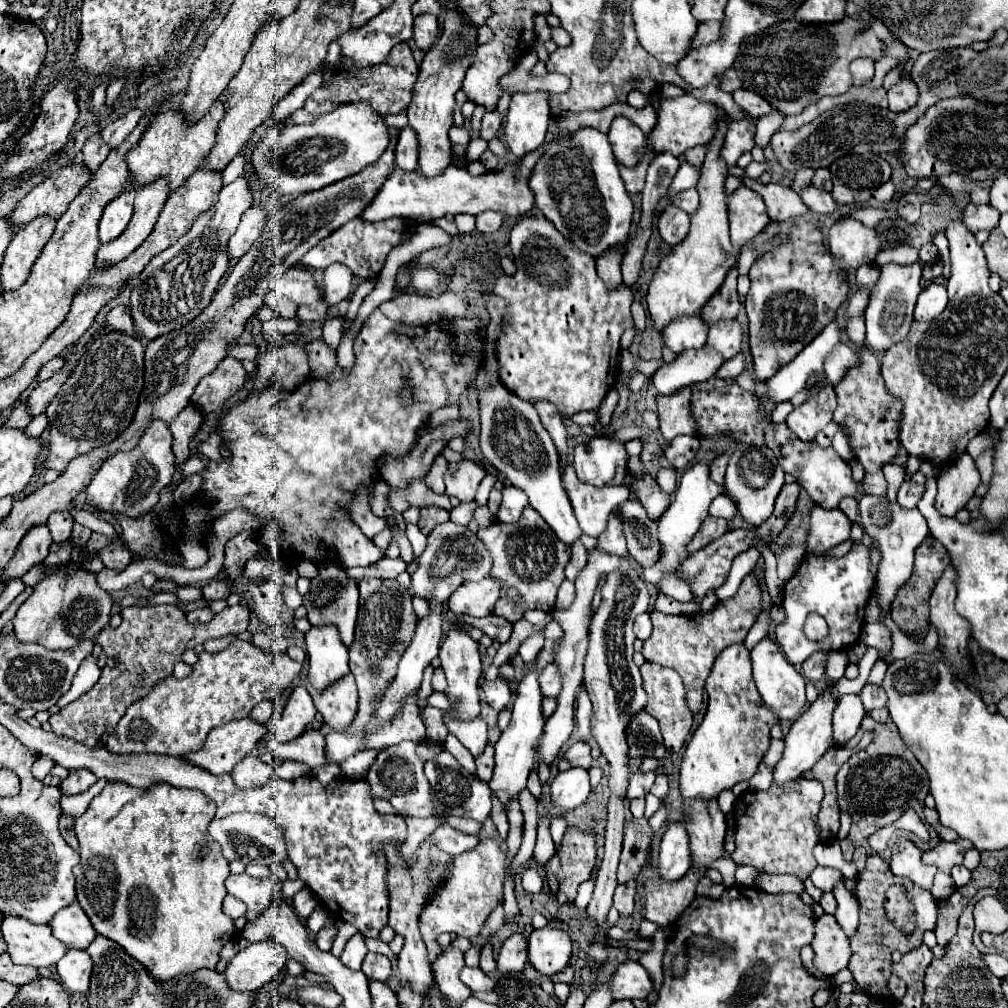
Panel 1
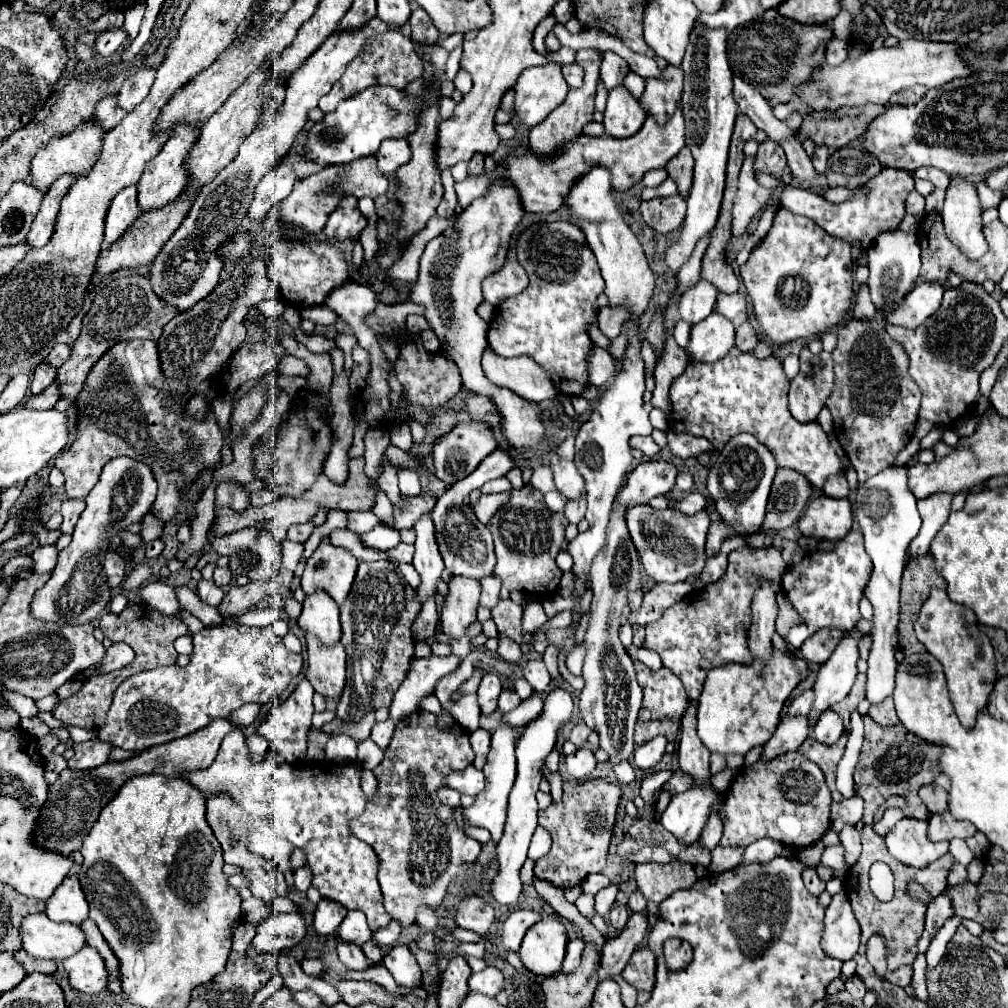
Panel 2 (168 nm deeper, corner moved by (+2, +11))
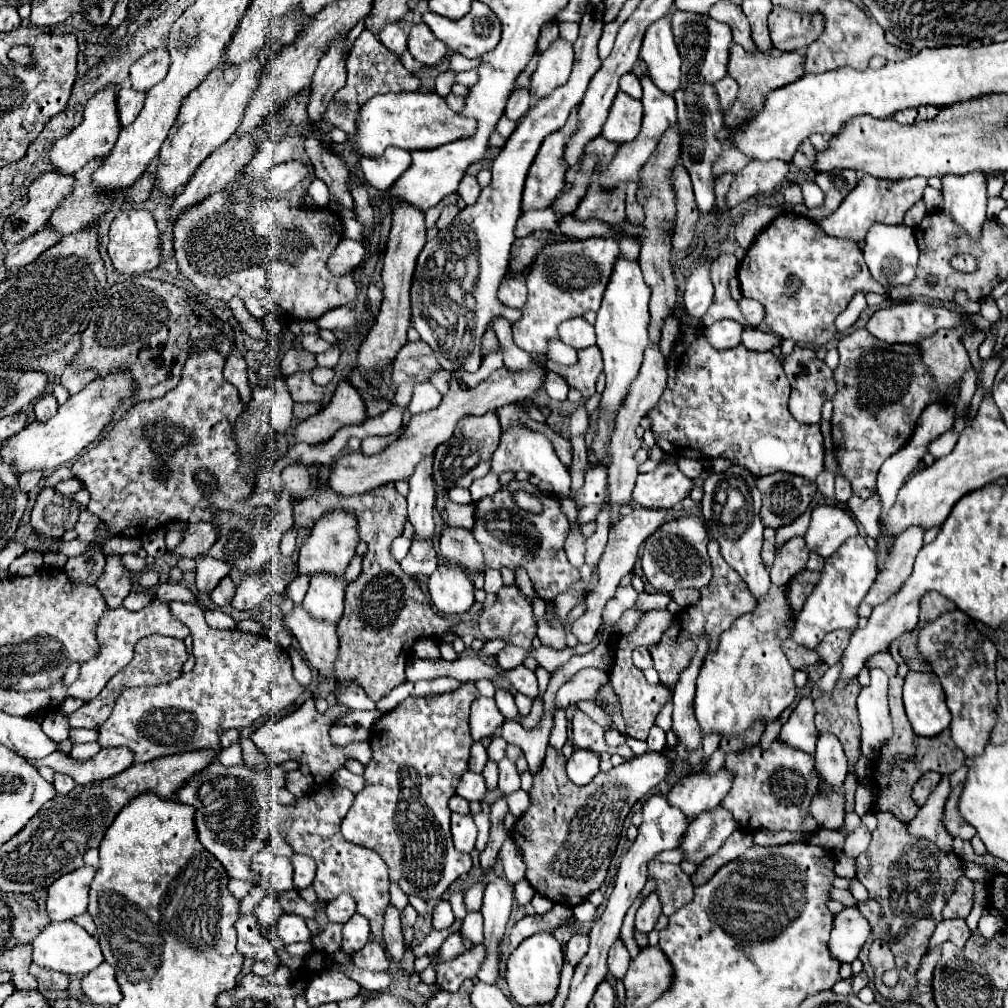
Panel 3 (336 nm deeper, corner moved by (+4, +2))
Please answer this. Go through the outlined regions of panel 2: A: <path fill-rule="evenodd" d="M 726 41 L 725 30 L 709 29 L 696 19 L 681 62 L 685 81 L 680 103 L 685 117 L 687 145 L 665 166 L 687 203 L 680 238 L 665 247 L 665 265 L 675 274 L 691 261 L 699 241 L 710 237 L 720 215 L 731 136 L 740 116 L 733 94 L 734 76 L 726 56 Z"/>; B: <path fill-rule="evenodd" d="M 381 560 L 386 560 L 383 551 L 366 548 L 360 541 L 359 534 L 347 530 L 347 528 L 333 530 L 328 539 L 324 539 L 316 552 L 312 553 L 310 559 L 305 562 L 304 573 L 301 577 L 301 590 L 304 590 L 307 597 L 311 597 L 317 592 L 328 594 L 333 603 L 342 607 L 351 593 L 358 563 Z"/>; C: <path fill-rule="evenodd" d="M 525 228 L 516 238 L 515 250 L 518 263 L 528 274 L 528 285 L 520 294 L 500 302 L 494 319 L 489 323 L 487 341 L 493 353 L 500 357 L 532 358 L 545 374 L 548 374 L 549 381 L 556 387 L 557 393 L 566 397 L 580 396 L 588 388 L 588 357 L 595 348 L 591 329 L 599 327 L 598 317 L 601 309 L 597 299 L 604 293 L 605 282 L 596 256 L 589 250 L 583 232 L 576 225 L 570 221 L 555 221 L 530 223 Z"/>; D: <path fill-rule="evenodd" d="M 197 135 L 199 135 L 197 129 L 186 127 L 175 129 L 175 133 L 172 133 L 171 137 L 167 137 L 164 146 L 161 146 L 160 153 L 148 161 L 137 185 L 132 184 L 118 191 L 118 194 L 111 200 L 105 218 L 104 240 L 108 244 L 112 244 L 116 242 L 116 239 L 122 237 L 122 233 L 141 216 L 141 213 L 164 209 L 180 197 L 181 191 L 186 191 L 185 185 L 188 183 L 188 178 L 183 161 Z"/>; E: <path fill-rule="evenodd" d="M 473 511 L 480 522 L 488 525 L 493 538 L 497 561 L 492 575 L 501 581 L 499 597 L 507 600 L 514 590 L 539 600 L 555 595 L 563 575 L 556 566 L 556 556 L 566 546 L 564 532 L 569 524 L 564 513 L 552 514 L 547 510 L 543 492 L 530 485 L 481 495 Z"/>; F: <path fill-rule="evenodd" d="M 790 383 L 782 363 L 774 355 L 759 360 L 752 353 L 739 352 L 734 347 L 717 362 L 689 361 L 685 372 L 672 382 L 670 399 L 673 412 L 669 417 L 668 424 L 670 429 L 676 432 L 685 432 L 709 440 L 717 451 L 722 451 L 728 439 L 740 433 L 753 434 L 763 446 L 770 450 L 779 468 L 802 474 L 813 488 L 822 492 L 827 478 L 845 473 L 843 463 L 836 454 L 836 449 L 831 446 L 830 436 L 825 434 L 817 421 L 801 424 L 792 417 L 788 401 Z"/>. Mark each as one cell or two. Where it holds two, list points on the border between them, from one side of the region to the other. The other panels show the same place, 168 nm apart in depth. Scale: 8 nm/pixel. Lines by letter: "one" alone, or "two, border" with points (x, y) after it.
A: two, border (688, 145), (694, 164), (692, 181), (686, 199)
B: two, border (328, 538), (334, 545), (349, 551), (359, 561)
C: one
D: two, border (137, 185), (136, 202), (141, 212)
E: two, border (511, 491), (507, 502), (493, 514), (487, 522), (488, 524)
F: one

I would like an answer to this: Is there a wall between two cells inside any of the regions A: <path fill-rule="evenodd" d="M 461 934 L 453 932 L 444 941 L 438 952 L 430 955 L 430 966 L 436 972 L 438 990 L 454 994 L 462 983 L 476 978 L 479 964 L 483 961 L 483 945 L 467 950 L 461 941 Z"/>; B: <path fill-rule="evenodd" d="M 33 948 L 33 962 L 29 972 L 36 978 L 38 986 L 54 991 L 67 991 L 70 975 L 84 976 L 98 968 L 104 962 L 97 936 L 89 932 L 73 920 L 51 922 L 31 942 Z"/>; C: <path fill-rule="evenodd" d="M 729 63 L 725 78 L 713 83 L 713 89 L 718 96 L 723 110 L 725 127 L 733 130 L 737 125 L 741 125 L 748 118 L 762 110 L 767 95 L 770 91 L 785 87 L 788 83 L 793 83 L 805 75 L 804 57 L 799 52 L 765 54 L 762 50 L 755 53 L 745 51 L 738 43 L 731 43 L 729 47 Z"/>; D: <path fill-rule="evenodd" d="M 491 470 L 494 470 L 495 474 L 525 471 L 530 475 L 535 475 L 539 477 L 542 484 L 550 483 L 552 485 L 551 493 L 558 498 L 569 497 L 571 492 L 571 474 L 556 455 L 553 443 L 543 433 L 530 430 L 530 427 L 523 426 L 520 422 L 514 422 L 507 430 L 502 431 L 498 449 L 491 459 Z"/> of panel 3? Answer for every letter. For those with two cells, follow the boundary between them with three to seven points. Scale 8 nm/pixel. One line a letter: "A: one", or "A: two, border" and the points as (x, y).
A: two, border (467, 950), (445, 959), (442, 959), (438, 952)
B: two, border (33, 962), (65, 972), (69, 976)
C: two, border (727, 75), (737, 84), (738, 90), (731, 105), (723, 110)
D: one

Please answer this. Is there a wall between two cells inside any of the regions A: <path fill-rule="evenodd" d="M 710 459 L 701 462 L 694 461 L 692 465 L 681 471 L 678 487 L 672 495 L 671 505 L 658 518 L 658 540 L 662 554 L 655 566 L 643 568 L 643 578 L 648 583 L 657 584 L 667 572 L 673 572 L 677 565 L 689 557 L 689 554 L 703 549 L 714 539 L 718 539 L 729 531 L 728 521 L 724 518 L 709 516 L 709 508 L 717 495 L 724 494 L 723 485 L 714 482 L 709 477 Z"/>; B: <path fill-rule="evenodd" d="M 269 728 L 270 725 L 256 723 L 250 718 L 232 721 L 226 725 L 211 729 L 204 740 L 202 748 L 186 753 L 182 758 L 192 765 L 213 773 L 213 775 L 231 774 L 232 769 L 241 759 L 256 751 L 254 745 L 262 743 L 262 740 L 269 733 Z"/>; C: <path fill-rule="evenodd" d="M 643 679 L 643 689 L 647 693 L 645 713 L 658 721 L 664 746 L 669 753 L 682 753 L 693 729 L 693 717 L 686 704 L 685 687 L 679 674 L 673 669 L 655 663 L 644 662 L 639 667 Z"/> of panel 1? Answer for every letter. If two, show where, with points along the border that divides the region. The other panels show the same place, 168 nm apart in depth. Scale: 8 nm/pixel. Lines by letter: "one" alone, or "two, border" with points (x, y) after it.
A: two, border (709, 516), (701, 523), (689, 541), (687, 546), (689, 553)
B: one
C: one

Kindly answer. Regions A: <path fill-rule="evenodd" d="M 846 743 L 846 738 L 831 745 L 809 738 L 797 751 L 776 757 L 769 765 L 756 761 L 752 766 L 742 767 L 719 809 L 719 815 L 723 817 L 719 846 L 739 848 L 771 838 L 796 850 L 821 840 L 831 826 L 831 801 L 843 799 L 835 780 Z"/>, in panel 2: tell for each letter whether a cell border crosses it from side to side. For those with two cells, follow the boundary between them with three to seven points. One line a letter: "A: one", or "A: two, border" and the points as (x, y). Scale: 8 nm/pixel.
A: two, border (796, 751), (813, 761), (821, 769), (831, 800)

